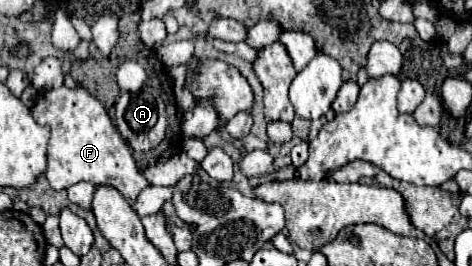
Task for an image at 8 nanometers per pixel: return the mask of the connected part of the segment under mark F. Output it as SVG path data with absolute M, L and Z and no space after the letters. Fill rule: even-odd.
M61 86L39 94L35 106L31 108L31 114L37 124L49 126L51 130L45 176L55 190L63 190L85 180L95 186L113 186L127 200L135 202L139 192L149 186L131 156L131 148L113 126L103 104L81 86L77 86L75 90Z

